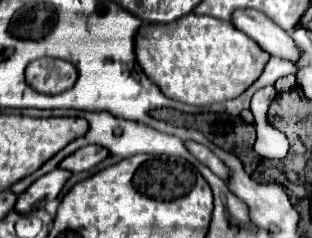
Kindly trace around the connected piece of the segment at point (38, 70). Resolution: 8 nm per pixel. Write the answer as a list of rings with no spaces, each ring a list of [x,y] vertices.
[[[42,58],[34,60],[26,68],[26,82],[44,94],[60,94],[72,88],[78,80],[78,70],[66,60]]]

